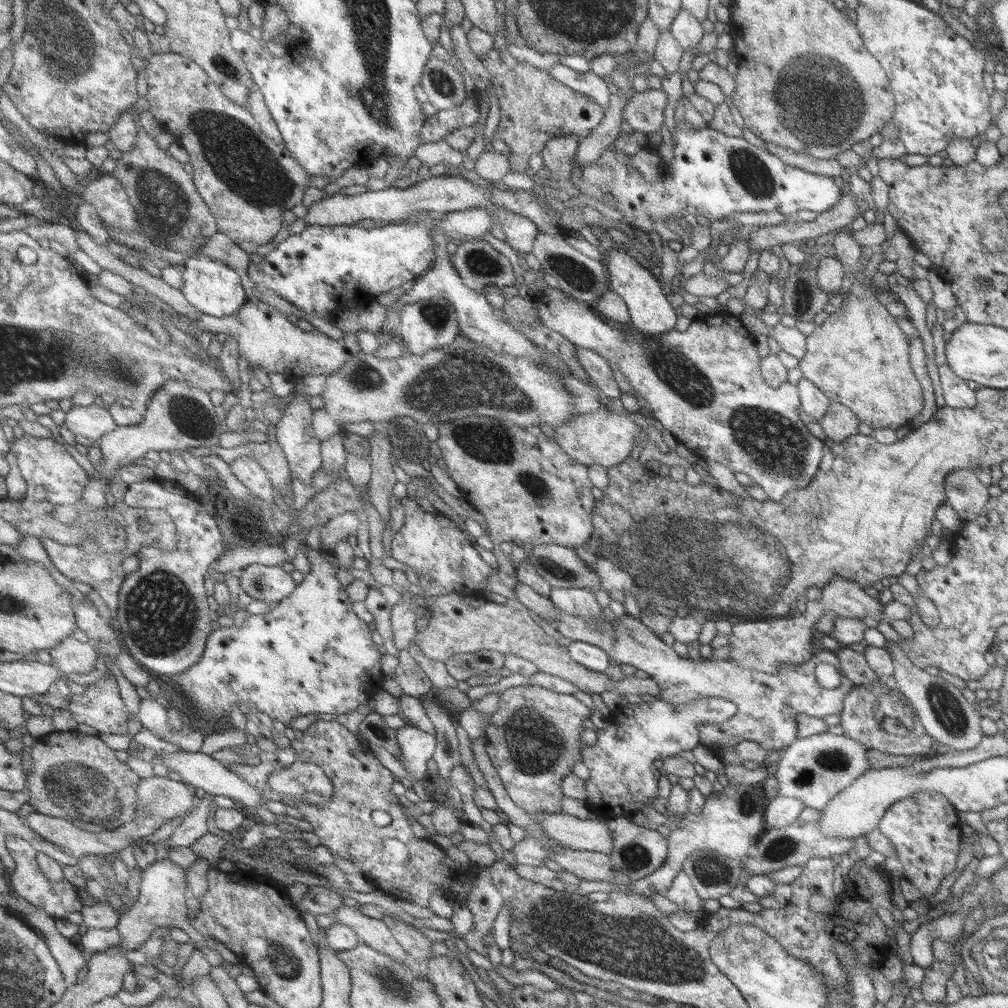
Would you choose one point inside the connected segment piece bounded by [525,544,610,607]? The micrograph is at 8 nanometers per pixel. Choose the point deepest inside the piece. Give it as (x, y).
(561, 567)

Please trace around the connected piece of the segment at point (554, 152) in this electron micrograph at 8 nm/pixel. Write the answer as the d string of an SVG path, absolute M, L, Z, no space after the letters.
M572 134L550 138L542 149L543 168L546 168L554 181L570 179L574 169L574 156L578 150L579 139Z

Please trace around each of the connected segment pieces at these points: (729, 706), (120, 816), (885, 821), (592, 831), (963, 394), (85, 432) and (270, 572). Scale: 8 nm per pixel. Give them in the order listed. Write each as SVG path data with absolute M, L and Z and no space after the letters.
M702 698L683 706L650 700L612 712L610 726L606 730L598 730L597 742L594 745L583 744L581 751L581 762L590 774L585 781L587 802L606 809L602 812L614 814L614 818L624 816L623 812L653 808L661 776L654 761L663 761L682 751L693 751L700 745L699 726L720 725L736 713L737 707L733 703L716 698Z
M55 729L54 732L41 738L32 753L32 771L29 773L27 787L31 790L29 803L38 813L68 820L75 826L98 833L117 830L120 826L136 819L140 805L138 785L142 783L142 778L130 766L120 762L116 750L112 750L99 736Z
M920 791L892 803L879 821L878 829L892 842L905 878L928 898L938 890L942 879L956 870L963 824L951 805L940 793Z
M562 812L548 813L544 814L540 826L548 838L564 848L607 855L612 852L612 835L605 819L580 820Z
M947 363L939 366L939 377L946 407L974 408L976 390L970 389L963 378L956 376Z
M74 405L66 416L66 424L69 430L76 434L91 438L100 442L110 432L114 432L119 424L110 408Z
M254 564L239 573L242 589L255 600L274 606L288 598L298 584L282 566Z

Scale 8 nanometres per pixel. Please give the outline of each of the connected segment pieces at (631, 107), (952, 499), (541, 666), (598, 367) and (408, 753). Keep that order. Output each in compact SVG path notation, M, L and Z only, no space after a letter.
M648 88L643 92L634 92L624 106L623 119L630 124L634 132L650 136L661 130L664 108L668 101L668 95L662 89Z
M958 470L945 477L943 488L946 503L953 508L960 519L971 521L984 512L984 505L990 499L988 489L979 482L972 470Z
M452 593L439 597L428 598L433 608L429 613L430 622L426 628L419 630L416 644L434 660L447 662L456 654L470 654L479 650L494 650L500 654L512 654L534 663L537 670L550 676L556 676L573 685L580 691L587 690L593 694L615 691L624 697L626 694L659 695L658 684L650 678L626 676L623 680L612 680L609 672L596 673L574 662L569 655L568 647L560 645L556 639L548 635L538 623L534 622L525 604L516 599L507 599L506 603L486 602L479 607L472 607L466 602L466 596Z
M577 349L578 363L586 371L588 379L602 391L608 398L623 397L614 372L610 369L608 361L594 352Z
M406 726L399 731L399 740L404 754L400 762L404 768L417 780L432 777L428 762L437 752L437 736L416 726Z

